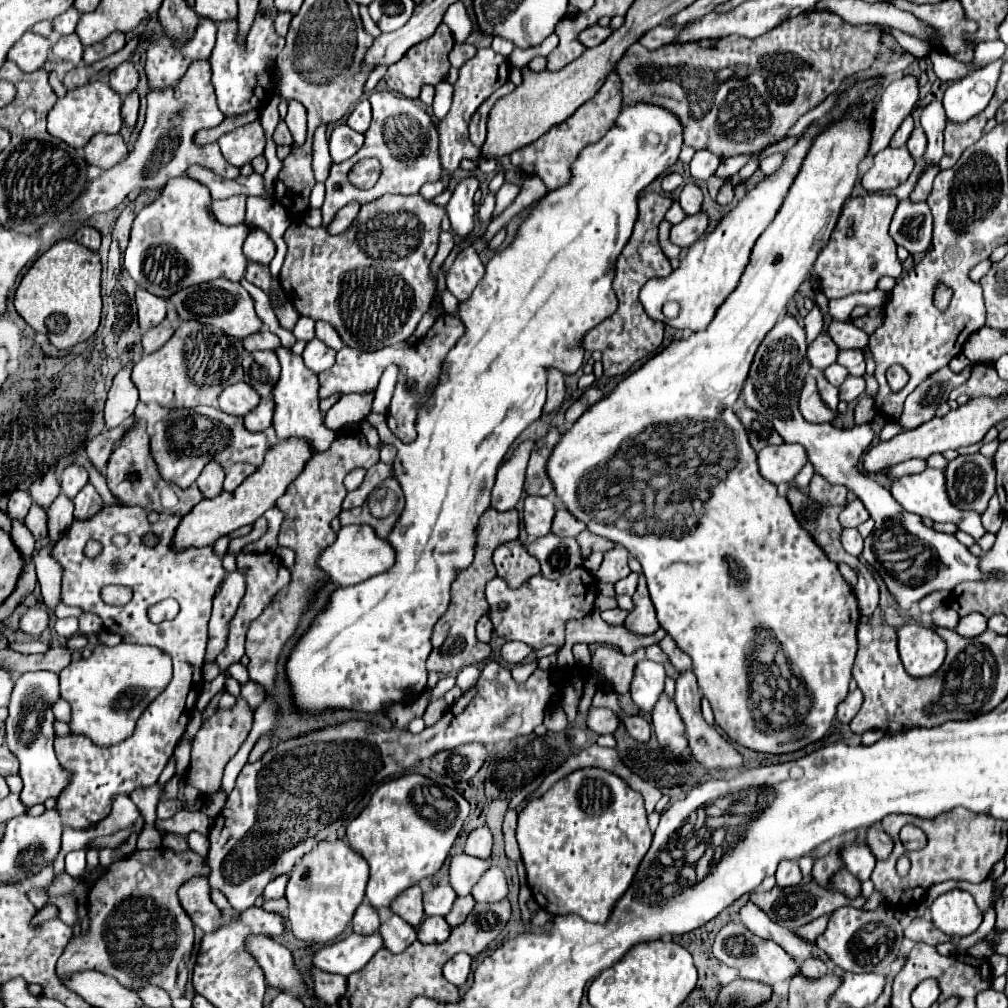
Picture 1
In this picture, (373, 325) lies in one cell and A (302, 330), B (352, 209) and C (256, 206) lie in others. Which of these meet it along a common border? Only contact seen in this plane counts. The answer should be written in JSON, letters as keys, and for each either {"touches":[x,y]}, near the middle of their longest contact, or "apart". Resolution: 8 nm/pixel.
{"A":{"touches":[309,317]},"B":{"touches":[347,228]},"C":{"touches":[287,248]}}

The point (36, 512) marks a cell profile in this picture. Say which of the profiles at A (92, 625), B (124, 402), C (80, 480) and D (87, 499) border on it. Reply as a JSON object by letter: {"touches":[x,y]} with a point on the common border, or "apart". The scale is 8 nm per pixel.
{"A":"apart","B":"apart","C":"apart","D":"apart"}

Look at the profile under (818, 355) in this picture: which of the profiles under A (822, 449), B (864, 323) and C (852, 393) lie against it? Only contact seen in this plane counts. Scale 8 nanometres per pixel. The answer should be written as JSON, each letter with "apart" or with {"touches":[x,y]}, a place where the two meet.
{"A":{"touches":[807,358]},"B":"apart","C":"apart"}

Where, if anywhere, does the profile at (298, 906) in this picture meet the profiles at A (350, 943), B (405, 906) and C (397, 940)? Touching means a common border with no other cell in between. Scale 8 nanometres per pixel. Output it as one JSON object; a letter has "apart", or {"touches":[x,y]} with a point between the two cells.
{"A":{"touches":[326,943]},"B":"apart","C":"apart"}

